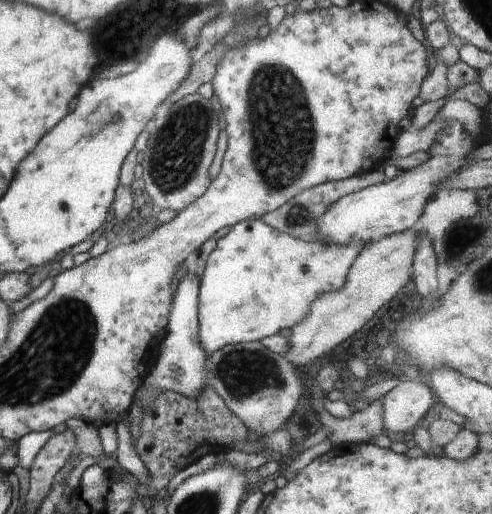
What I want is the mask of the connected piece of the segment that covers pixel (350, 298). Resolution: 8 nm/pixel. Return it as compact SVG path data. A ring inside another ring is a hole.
M410 229L383 237L366 246L348 270L345 286L340 291L328 292L316 298L304 321L292 328L292 335L288 338L291 348L284 357L296 368L313 362L320 355L326 355L346 339L354 339L354 333L410 281L419 233Z

